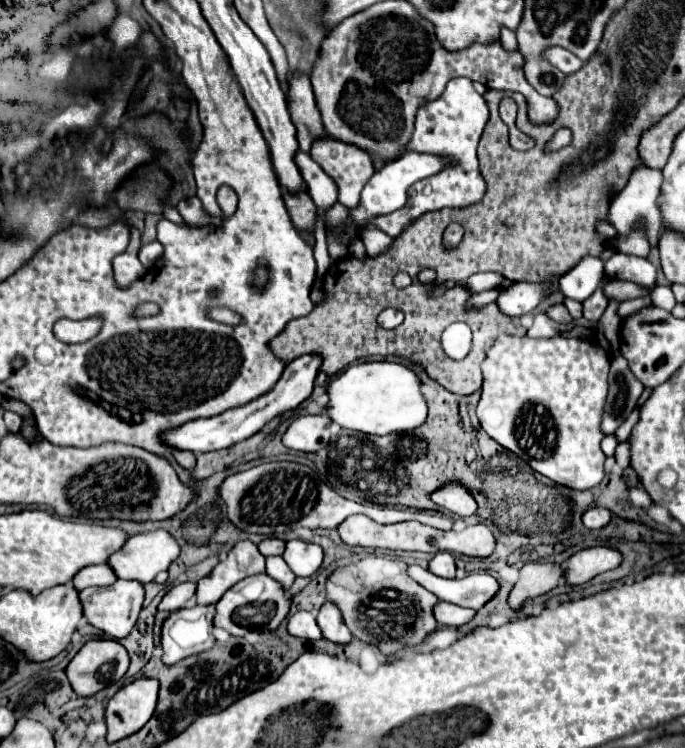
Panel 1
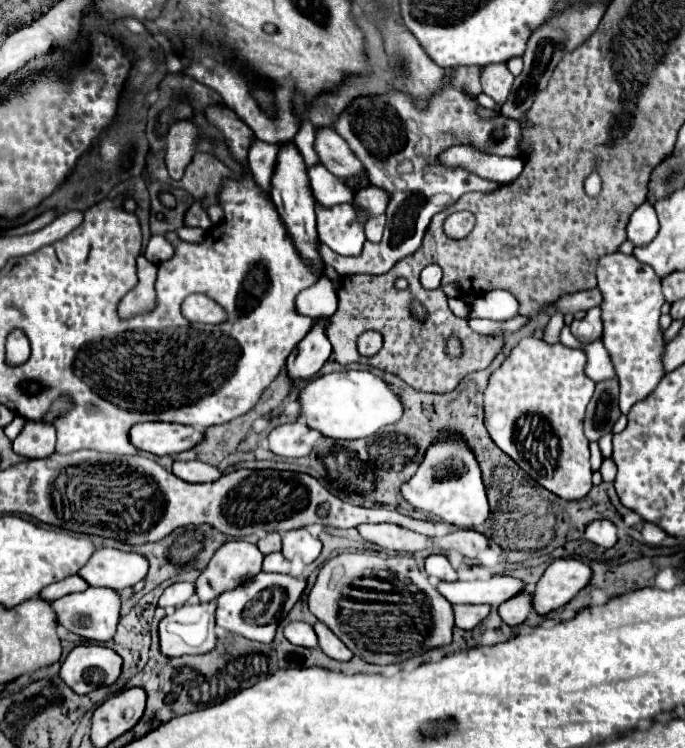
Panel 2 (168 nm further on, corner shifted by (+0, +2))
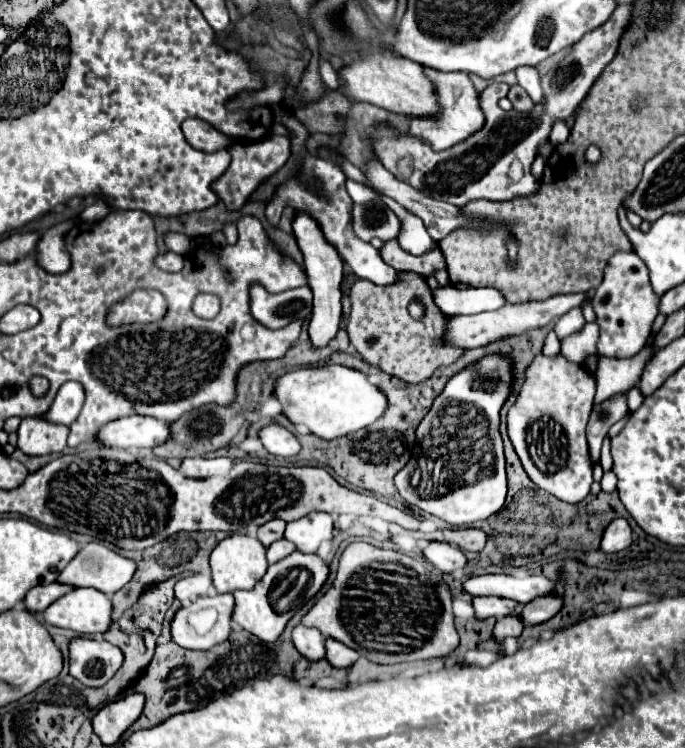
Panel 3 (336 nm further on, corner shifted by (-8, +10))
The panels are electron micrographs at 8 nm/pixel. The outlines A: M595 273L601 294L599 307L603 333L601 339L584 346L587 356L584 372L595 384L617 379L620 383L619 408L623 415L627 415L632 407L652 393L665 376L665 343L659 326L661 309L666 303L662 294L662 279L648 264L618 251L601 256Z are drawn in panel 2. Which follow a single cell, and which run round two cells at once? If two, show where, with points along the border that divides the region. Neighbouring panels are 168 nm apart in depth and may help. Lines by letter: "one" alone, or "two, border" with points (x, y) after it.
A: two, border (601, 338), (610, 358), (617, 378)

